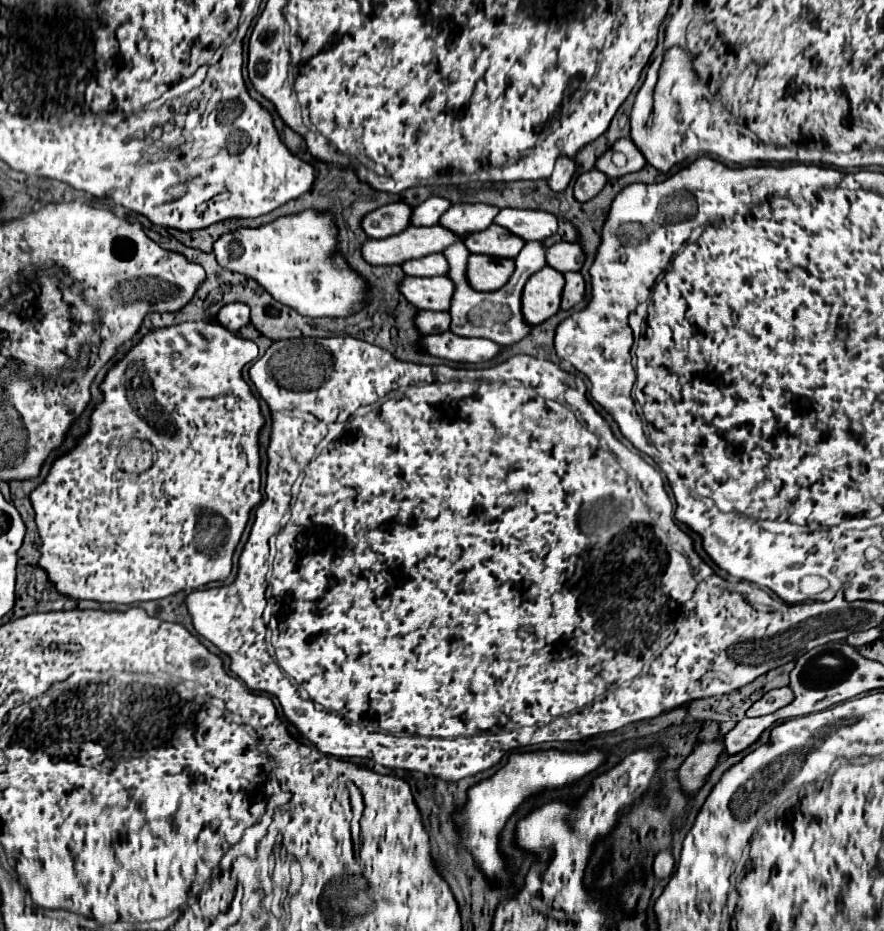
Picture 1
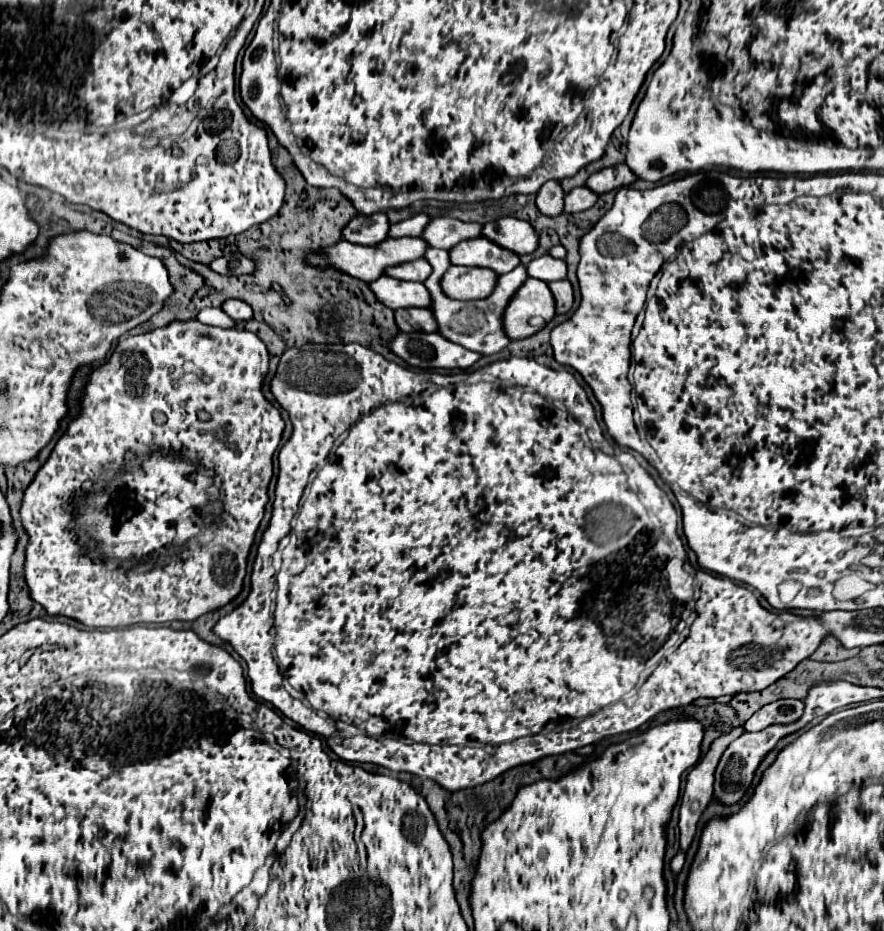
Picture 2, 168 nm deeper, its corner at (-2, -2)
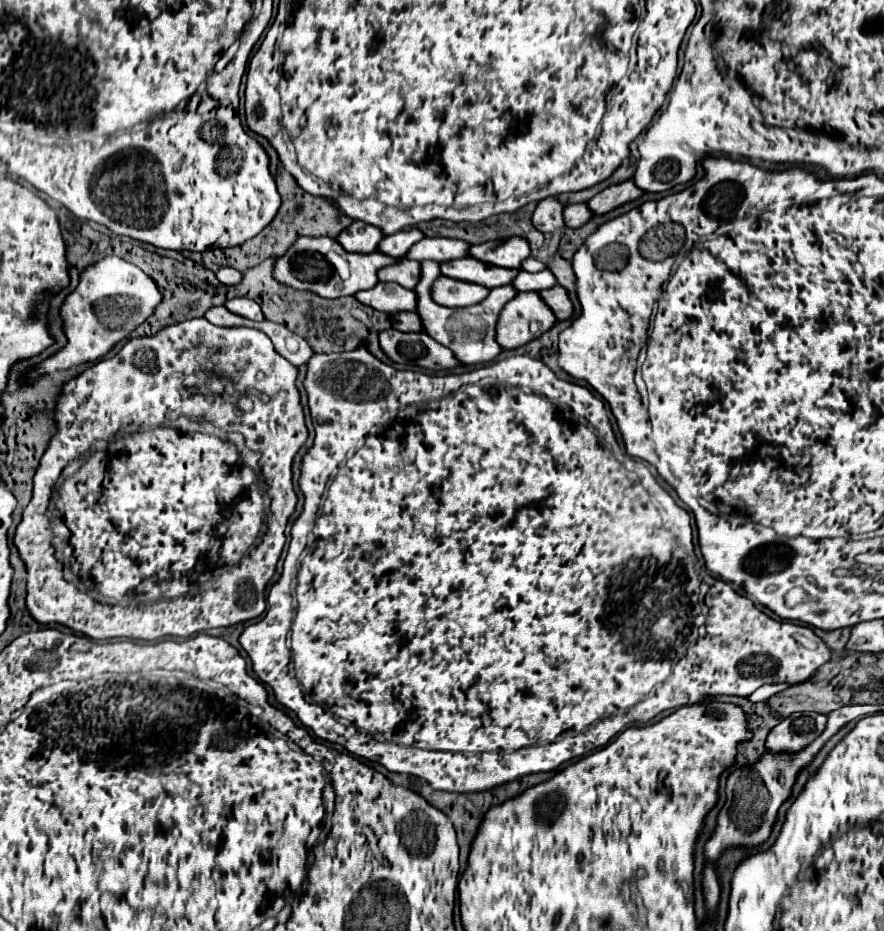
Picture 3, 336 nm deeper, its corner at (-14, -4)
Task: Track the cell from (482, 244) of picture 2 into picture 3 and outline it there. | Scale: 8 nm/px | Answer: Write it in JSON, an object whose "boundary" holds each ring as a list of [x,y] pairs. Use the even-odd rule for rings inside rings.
{"boundary":[[[467,256],[459,258],[459,260],[443,262],[439,268],[441,268],[441,274],[447,278],[479,284],[489,290],[511,284],[511,278],[515,278],[515,274],[517,274],[517,270],[503,270],[497,266],[487,266],[487,264],[483,264],[475,258],[467,258]]]}

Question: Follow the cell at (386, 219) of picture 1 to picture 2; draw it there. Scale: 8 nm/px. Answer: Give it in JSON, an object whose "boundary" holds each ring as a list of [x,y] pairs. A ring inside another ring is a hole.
{"boundary":[[[375,212],[371,216],[355,216],[343,230],[343,238],[361,244],[361,246],[371,246],[371,244],[381,244],[383,240],[389,238],[389,218],[385,212]]]}

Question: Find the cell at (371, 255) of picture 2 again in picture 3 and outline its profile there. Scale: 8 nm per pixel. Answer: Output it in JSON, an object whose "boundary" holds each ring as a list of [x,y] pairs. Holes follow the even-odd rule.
{"boundary":[[[299,236],[289,250],[275,260],[273,264],[273,278],[279,284],[285,284],[289,288],[301,290],[301,292],[313,292],[321,298],[341,298],[341,296],[353,296],[359,290],[373,288],[377,284],[377,270],[385,268],[389,264],[395,264],[397,260],[391,256],[385,256],[381,252],[371,254],[351,254],[341,248],[339,242],[333,238],[309,238]]]}

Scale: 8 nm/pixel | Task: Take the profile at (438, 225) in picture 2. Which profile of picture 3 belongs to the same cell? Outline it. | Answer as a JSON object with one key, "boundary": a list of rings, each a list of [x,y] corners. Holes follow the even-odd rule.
{"boundary":[[[423,238],[417,244],[409,248],[405,258],[409,260],[435,260],[435,262],[447,262],[455,258],[467,256],[469,244],[461,240],[451,240],[451,238]]]}

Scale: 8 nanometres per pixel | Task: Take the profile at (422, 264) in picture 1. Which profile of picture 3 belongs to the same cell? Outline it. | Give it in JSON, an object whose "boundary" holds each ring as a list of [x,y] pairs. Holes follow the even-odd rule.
{"boundary":[[[403,258],[395,266],[385,266],[379,270],[379,282],[397,282],[407,290],[413,290],[419,282],[419,262]]]}

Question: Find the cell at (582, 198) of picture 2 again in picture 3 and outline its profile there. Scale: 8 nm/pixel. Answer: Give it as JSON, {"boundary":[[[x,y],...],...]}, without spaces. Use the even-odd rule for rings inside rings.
{"boundary":[[[569,204],[569,206],[565,206],[565,210],[563,210],[563,220],[565,220],[565,226],[567,228],[581,228],[589,218],[591,218],[593,214],[591,214],[591,210],[587,208],[587,204]]]}

